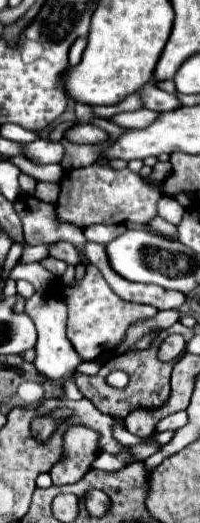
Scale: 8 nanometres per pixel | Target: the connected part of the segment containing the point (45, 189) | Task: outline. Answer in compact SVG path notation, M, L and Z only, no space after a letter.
M38 182L36 185L35 197L47 203L56 203L60 187L58 184Z

